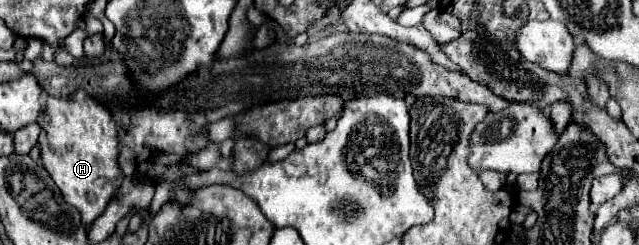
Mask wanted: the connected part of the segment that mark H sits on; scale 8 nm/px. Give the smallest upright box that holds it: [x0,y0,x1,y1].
[39,91,123,225]

